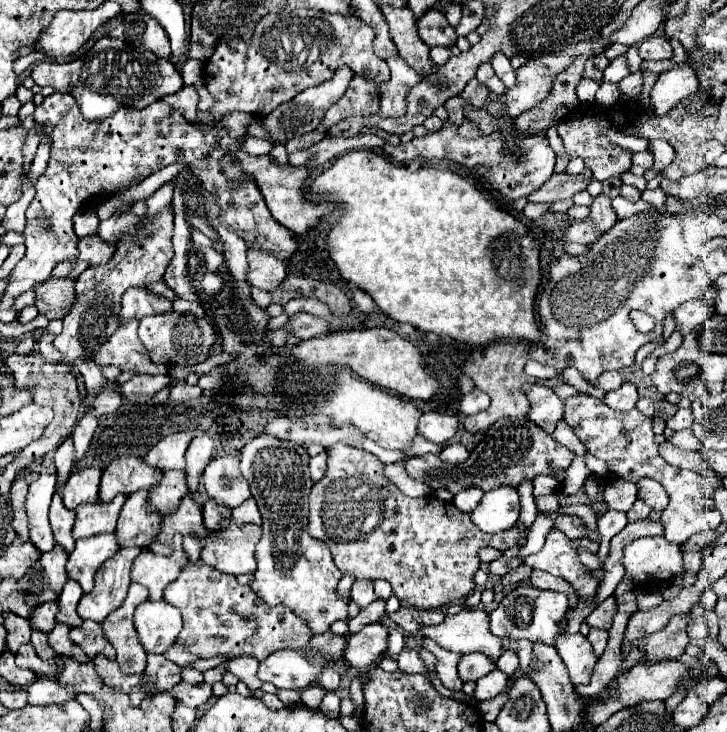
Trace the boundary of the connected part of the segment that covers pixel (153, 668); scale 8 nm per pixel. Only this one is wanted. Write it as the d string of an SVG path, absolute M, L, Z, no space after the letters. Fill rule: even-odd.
M147 654L147 676L153 684L153 692L167 692L181 682L181 668L169 662L163 654Z

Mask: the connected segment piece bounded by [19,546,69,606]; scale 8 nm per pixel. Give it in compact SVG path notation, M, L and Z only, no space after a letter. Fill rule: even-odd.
M55 546L51 552L43 554L39 558L39 574L35 572L35 568L31 572L27 572L19 584L21 588L31 594L31 598L35 602L29 602L29 604L43 604L47 600L55 600L59 598L59 592L63 588L63 584L67 582L67 570L65 570L65 564L67 564L67 552L59 546Z

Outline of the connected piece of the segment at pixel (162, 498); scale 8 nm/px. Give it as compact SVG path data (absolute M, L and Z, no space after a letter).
M185 470L165 472L161 482L157 486L153 486L151 492L149 492L151 510L155 510L157 514L171 512L179 504L179 500L187 494L189 494L189 488L187 488Z

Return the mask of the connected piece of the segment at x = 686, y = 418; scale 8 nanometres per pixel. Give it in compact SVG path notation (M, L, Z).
M679 408L675 416L669 418L669 424L673 424L673 430L685 430L693 426L693 410L691 408Z

